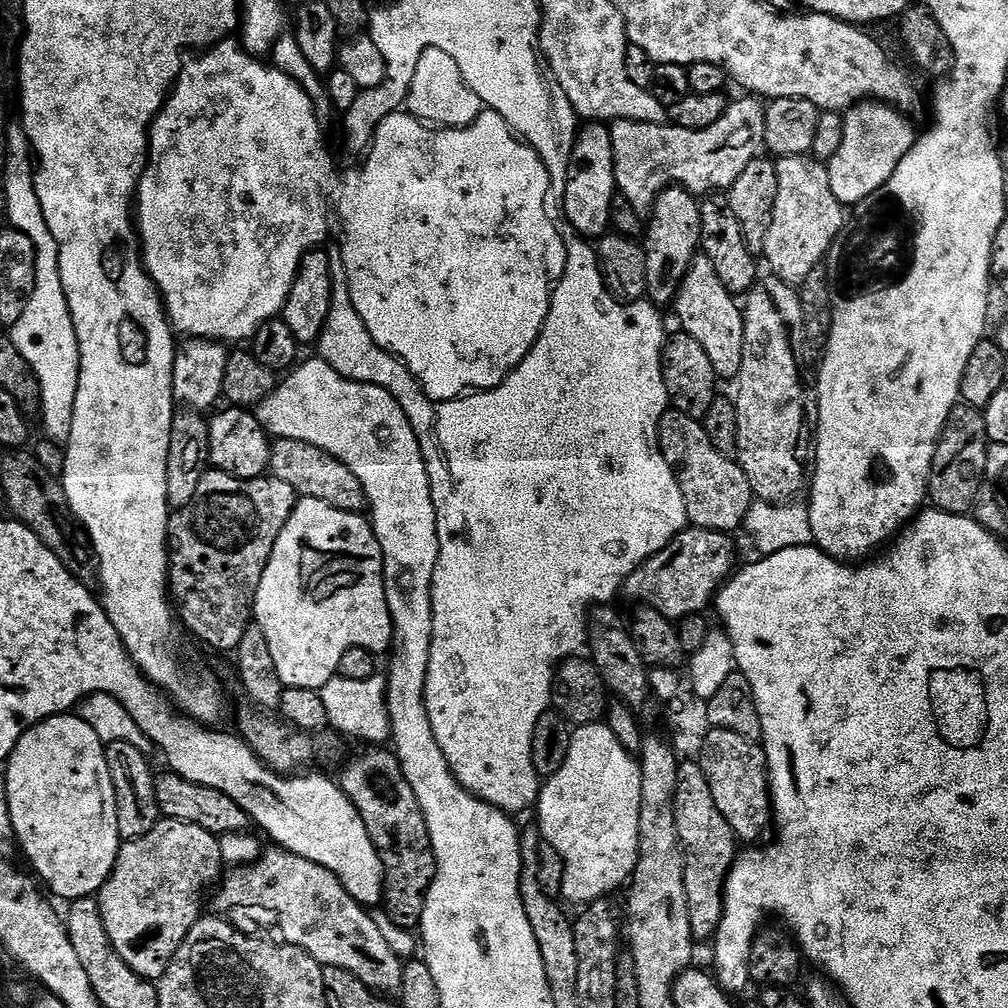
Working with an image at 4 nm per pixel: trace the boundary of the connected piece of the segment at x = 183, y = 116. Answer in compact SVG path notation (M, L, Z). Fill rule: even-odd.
M225 38L193 56L196 57L189 64L187 61L181 67L172 91L164 101L164 107L150 125L146 163L143 165L145 168L144 172L142 168L139 173L134 193L134 228L138 233L138 252L145 272L164 301L168 323L179 335L181 332L181 337L217 342L248 342L264 323L277 319L283 313L292 283L300 273L300 263L309 252L317 251L321 247L320 243L327 238L328 208L330 212L330 197L334 192L332 179L336 176L336 168L332 165L332 156L328 153L327 146L324 145L320 120L315 116L317 105L306 94L303 86L294 82L294 78L290 78L271 63L261 62L257 57L251 56L232 38Z

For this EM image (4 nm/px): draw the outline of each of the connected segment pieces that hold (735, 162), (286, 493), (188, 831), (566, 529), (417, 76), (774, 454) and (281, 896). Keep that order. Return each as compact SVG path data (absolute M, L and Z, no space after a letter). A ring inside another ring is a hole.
M744 98L748 100L733 99L728 109L706 130L686 130L668 124L643 124L633 120L617 120L611 125L612 133L612 157L614 158L614 170L616 171L616 187L619 195L627 196L632 205L638 210L649 207L650 201L659 192L663 192L669 186L679 186L693 194L700 192L716 192L727 190L732 183L750 166L752 160L757 159L759 149L764 143L764 113L765 105L756 98Z
M208 470L198 482L194 498L169 515L170 596L178 609L179 623L202 643L235 653L253 619L256 591L278 534L296 509L297 499L294 486L275 478L239 480Z
M161 818L154 830L150 830L150 834L121 843L114 870L98 893L98 903L100 917L106 926L106 934L110 938L112 948L122 958L122 962L126 962L130 970L134 970L134 974L153 982L164 977L186 934L190 934L197 920L201 919L200 895L203 894L204 887L214 883L216 879L217 883L225 868L220 837L190 822Z
M574 242L568 244L568 257L566 258L566 266L564 267L564 275L560 277L558 283L555 285L554 291L550 296L550 307L548 309L548 321L544 324L544 329L540 331L540 337L536 340L536 345L529 350L526 358L522 363L504 379L502 383L496 388L477 391L475 394L465 395L463 398L454 400L441 400L433 402L429 400L428 395L420 389L420 384L410 374L410 370L403 364L402 361L397 360L386 350L382 350L374 342L374 338L370 338L370 330L366 330L366 326L362 322L362 318L354 310L354 306L350 302L333 303L330 311L328 311L328 321L324 324L324 329L320 332L318 341L319 359L325 360L338 374L342 374L345 380L356 380L360 384L373 384L382 390L386 390L396 401L398 406L402 406L402 410L406 414L406 418L410 422L410 426L414 430L414 434L418 438L418 446L422 450L422 458L426 462L426 474L430 478L430 494L434 502L434 514L436 515L436 525L438 526L438 562L434 570L434 578L432 579L432 645L430 646L430 662L428 663L428 673L426 674L426 686L424 687L424 705L426 706L426 714L430 718L430 726L434 730L434 738L438 742L438 746L442 750L442 754L448 763L448 769L452 771L452 776L462 787L467 790L472 796L477 796L479 800L485 800L490 806L494 806L499 812L507 812L509 814L517 814L516 812L524 812L528 807L535 805L540 799L540 789L542 787L542 777L537 774L536 767L532 761L532 739L534 738L534 726L538 726L538 722L543 718L545 712L549 711L552 702L552 681L554 673L558 665L577 655L576 652L585 647L586 644L586 629L588 626L588 617L590 610L597 606L608 606L613 603L612 595L615 592L619 593L623 589L624 582L630 574L634 574L634 570L638 570L638 566L642 566L654 554L658 554L658 550L662 550L668 543L674 539L684 528L689 527L688 515L686 514L686 506L682 498L682 490L680 489L680 481L674 468L668 464L666 458L663 456L663 451L660 449L660 442L658 438L660 420L663 418L665 412L670 408L670 397L666 386L664 385L664 371L660 365L664 354L664 346L666 343L666 331L664 332L664 324L660 321L660 316L655 307L647 306L648 308L636 308L640 306L628 306L632 308L619 308L617 297L613 296L608 291L608 286L604 282L604 275L600 273L600 263L596 257L596 249L588 242Z
M428 47L419 56L404 106L418 120L440 128L465 128L472 125L484 111L481 100L462 78L457 62L437 47Z
M768 274L764 280L752 285L752 289L747 292L746 299L743 301L742 311L744 313L744 365L740 367L738 383L736 388L736 396L734 395L734 403L736 405L736 451L738 463L744 468L744 472L748 475L748 481L752 487L752 495L757 501L764 501L768 504L782 504L792 502L797 499L799 492L806 488L806 469L810 464L810 408L804 405L804 384L800 381L800 364L796 361L796 352L792 349L792 340L788 337L788 324L799 325L802 320L800 310L799 295L783 280L779 280L777 276Z
M286 848L269 849L261 851L255 864L233 867L223 877L229 902L236 908L261 908L280 916L281 937L306 950L324 968L346 970L377 994L399 993L404 964L388 945L383 930L368 917L369 909L358 903L330 870Z

